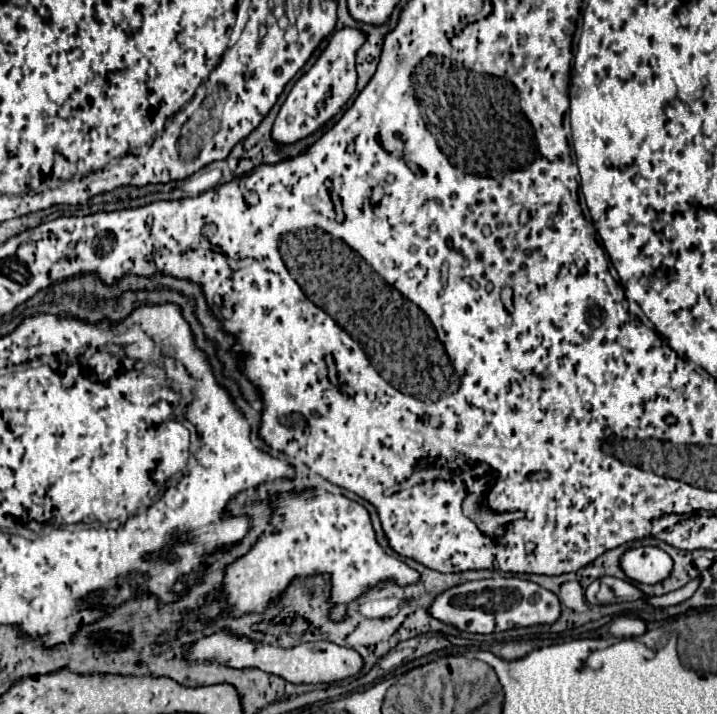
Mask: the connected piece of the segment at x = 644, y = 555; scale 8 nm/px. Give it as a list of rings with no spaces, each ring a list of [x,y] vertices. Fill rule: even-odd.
[[[641,546],[641,548],[631,548],[623,554],[621,568],[635,582],[659,584],[671,574],[673,560],[661,548]]]

